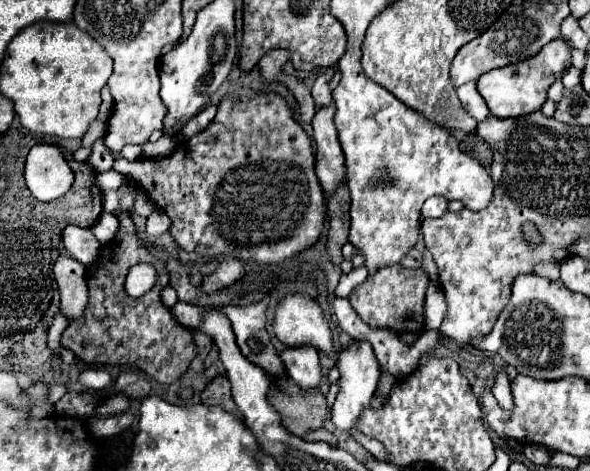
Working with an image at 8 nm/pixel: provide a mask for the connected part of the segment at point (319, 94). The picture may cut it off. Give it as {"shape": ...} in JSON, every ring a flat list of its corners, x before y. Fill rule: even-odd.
{"shape":[[333,64,333,66,329,66,323,74,317,76,317,80,315,80,313,88,311,88,311,94,313,94,313,100,315,100,315,106,317,106,317,108,321,108,321,106,329,106,329,104,333,102,329,82,331,82,331,78,333,78,333,74,335,74,337,70,339,70,337,64]]}

